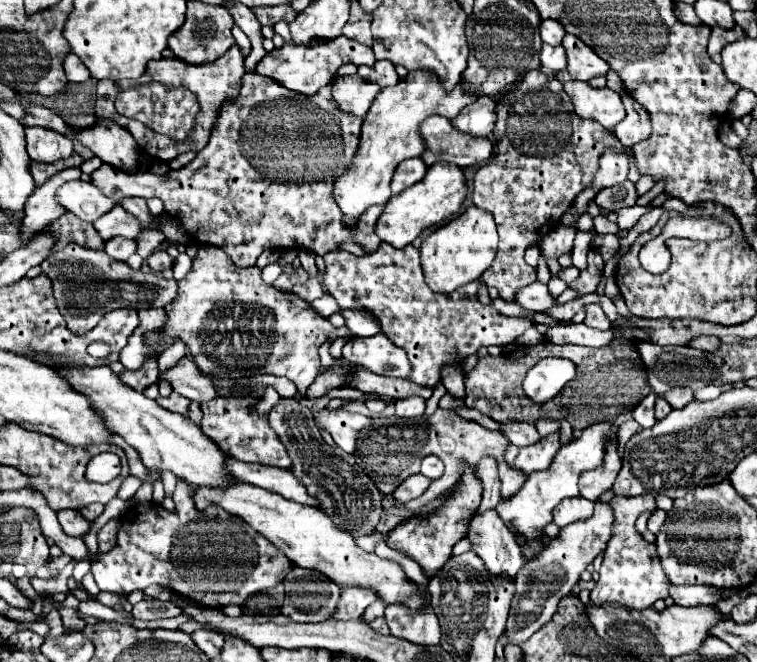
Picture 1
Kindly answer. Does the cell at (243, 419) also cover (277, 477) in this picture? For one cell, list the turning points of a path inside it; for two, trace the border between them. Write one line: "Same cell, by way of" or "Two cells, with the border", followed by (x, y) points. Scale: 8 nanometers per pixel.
Two cells, with the border (227, 456), (236, 458), (237, 460), (243, 462), (266, 464), (267, 466), (290, 469)

